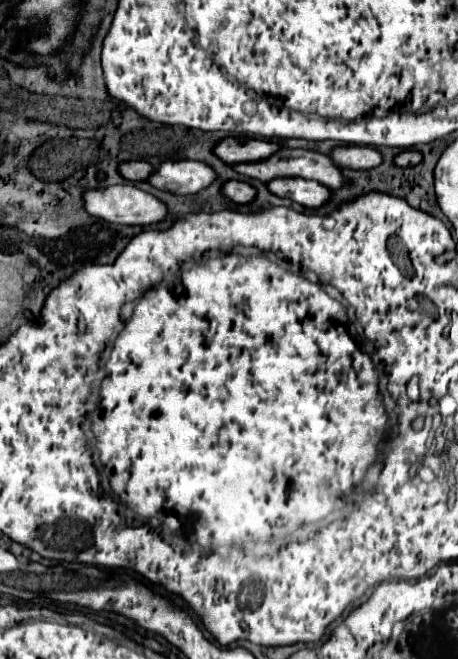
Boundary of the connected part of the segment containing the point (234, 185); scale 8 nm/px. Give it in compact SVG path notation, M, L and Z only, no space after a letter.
M226 180L224 184L222 184L222 190L220 190L226 198L230 198L232 202L236 202L236 204L248 204L248 202L252 202L254 200L254 196L256 196L256 190L250 186L250 184L246 184L246 182L240 182L240 180Z

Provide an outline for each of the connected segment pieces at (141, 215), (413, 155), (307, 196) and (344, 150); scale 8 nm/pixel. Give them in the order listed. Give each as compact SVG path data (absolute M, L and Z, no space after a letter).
M108 186L84 192L84 210L112 224L154 224L166 216L166 206L136 186Z
M404 150L404 152L396 154L394 164L396 164L396 166L414 166L414 164L418 164L420 160L422 160L422 154L420 154L420 152L416 152L416 150Z
M276 178L270 180L268 190L280 198L288 198L292 202L298 202L308 208L320 208L328 196L330 190L314 180L300 180L300 178Z
M336 146L330 152L330 160L334 160L340 168L352 168L352 170L368 170L382 162L382 156L374 148L366 146Z

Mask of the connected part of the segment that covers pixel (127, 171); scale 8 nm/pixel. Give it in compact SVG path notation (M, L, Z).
M122 162L118 164L118 172L126 180L136 182L136 180L146 180L148 174L152 172L152 166L148 162Z

